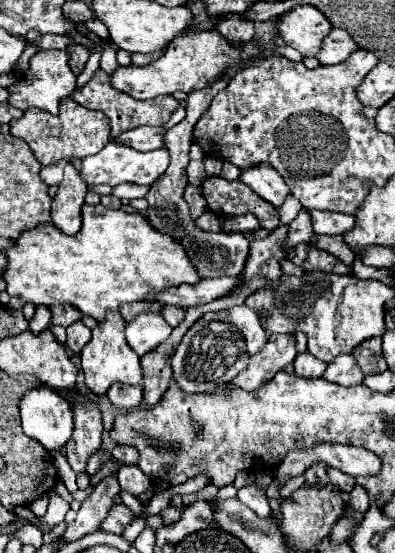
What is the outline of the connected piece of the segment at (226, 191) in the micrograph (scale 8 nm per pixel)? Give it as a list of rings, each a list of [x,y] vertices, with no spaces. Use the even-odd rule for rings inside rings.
[[[221,176],[207,178],[201,184],[201,192],[207,200],[207,206],[215,214],[223,216],[241,216],[251,212],[257,216],[259,224],[267,230],[275,230],[279,226],[277,208],[267,204],[261,196],[257,196],[247,184],[241,180],[229,182]]]

